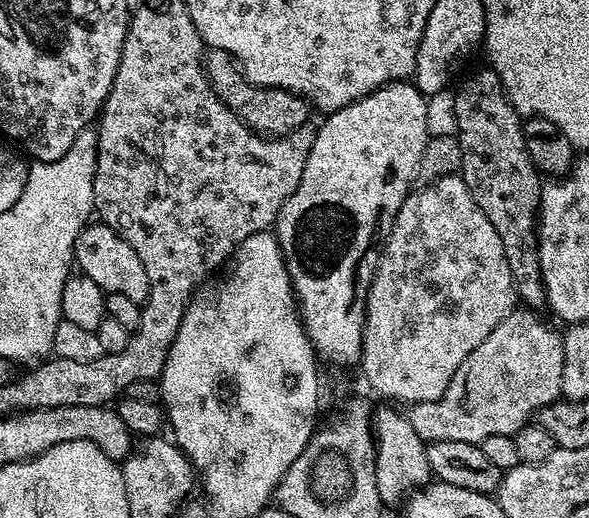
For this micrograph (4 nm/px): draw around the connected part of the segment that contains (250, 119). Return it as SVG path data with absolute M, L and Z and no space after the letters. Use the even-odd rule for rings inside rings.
M206 48L204 55L205 73L213 89L228 109L233 109L250 129L266 137L285 137L291 131L310 124L310 102L290 89L265 89L246 79L238 62L227 51Z

